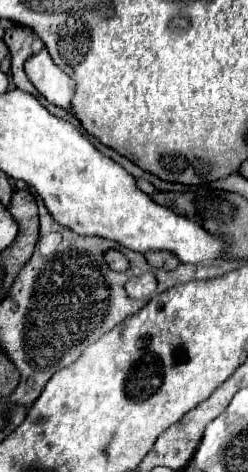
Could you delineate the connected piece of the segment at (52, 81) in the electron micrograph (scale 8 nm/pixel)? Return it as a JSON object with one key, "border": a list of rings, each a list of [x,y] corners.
{"border":[[[42,48],[38,54],[32,54],[26,60],[26,74],[36,90],[52,104],[70,110],[70,98],[74,96],[76,84],[74,80],[64,74],[50,58],[48,50]]]}

